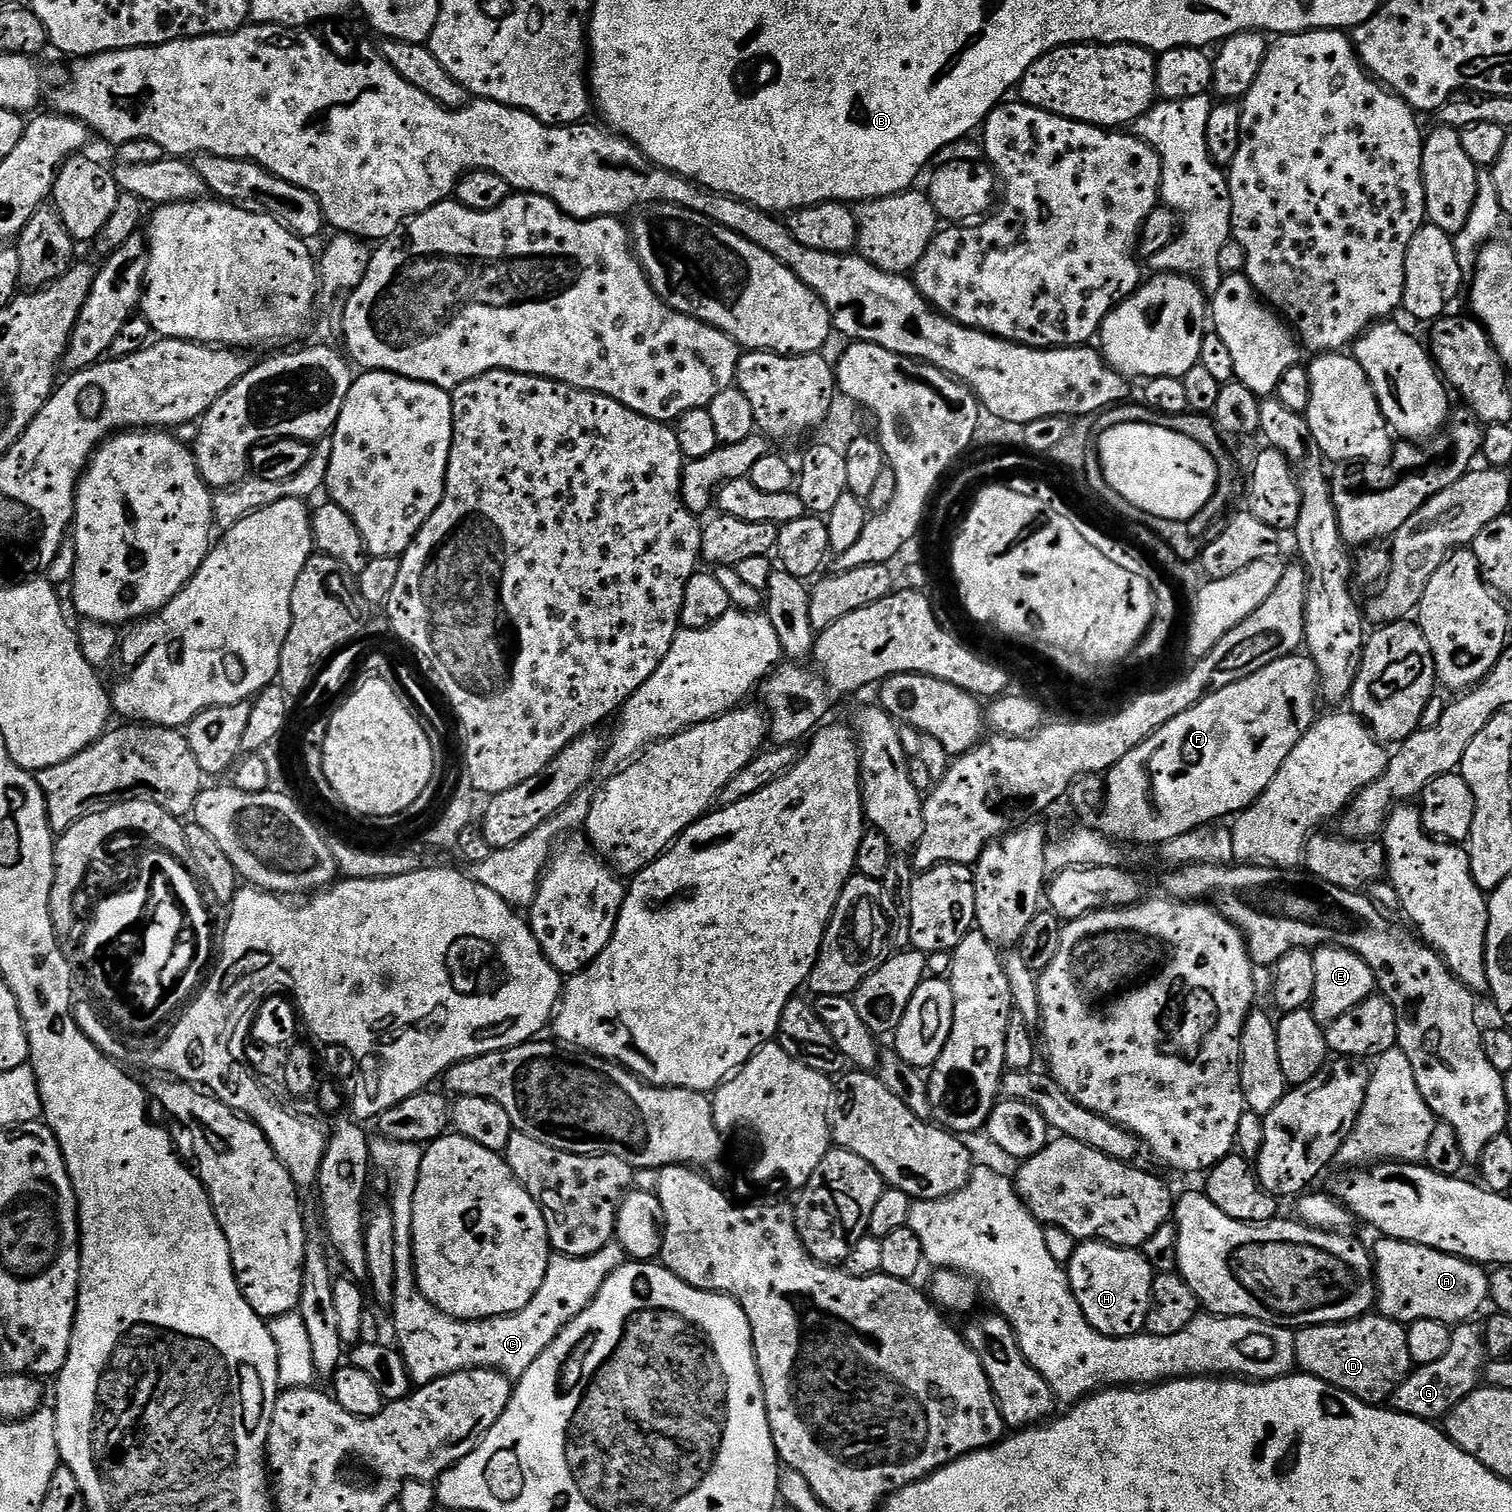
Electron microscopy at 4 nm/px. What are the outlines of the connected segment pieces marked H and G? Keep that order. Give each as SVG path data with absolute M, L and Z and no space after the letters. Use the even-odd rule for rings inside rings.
M1086 1240L1077 1243L1066 1271L1074 1298L1078 1298L1078 1306L1082 1306L1090 1326L1107 1336L1135 1336L1145 1331L1154 1273L1143 1251Z
M1465 1322L1452 1328L1450 1350L1446 1350L1443 1358L1438 1362L1430 1362L1413 1367L1411 1374L1394 1390L1390 1401L1393 1412L1401 1412L1414 1418L1422 1418L1433 1422L1440 1422L1449 1412L1458 1406L1472 1392L1476 1391L1482 1380L1482 1373L1486 1363L1484 1351L1484 1330L1479 1323Z

